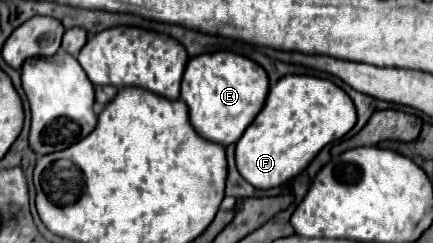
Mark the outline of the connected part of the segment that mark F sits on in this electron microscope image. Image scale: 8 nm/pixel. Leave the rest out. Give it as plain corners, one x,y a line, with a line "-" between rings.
286,75
270,89
264,109
236,143
238,171
256,189
278,187
302,173
322,147
344,137
354,125
356,109
352,99
330,79

